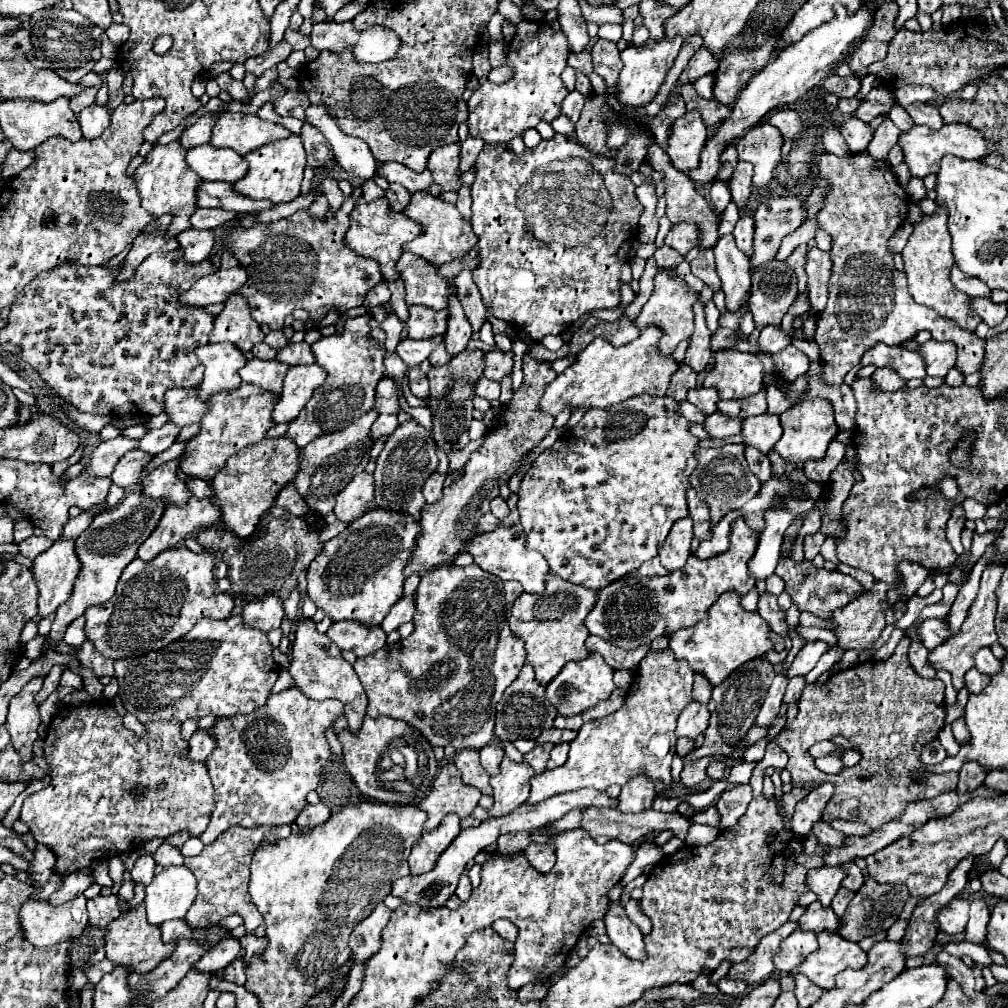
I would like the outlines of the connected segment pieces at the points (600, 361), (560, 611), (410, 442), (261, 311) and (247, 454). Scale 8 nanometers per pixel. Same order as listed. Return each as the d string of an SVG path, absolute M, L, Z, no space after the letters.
M650 326L644 328L636 340L620 348L614 348L604 338L596 338L586 346L586 350L578 354L578 360L572 366L568 366L556 376L556 380L548 384L540 400L540 410L558 416L564 408L610 408L638 394L666 396L670 376L678 370L678 362L674 362L672 356L658 356L656 342L660 336L662 332Z
M554 576L554 586L548 588L546 592L520 594L520 598L516 598L510 616L510 628L512 632L516 632L518 638L524 640L528 652L526 664L534 666L536 680L540 684L546 686L562 670L566 662L582 660L588 656L588 650L584 646L588 630L582 622L588 610L592 610L594 602L596 602L596 590L564 582L558 576Z
M414 418L400 424L396 432L388 436L380 456L376 458L376 472L374 472L376 508L408 514L416 522L420 522L420 510L426 504L422 496L422 486L430 478L430 474L436 472L436 468L438 468L438 456L432 432L420 426Z
M350 194L338 210L328 208L324 220L300 210L278 222L260 222L252 228L232 224L224 230L222 248L234 254L240 266L248 270L248 282L238 292L248 300L256 322L278 330L278 322L284 322L294 308L306 310L311 320L318 321L330 310L345 312L363 304L364 294L382 280L382 274L376 262L348 250L344 244L352 206L354 196Z
M276 438L276 440L262 440L252 444L240 454L232 456L224 470L212 478L212 504L218 506L222 514L222 526L236 534L238 538L246 538L254 532L260 522L260 516L274 504L276 494L288 482L292 482L298 470L298 454L300 450L292 440Z

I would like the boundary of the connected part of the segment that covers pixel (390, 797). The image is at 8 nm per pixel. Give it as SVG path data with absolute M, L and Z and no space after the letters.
M368 718L364 720L364 726L360 732L352 734L350 730L344 730L338 738L342 742L342 750L344 750L344 764L348 768L348 772L352 774L360 794L364 794L366 798L374 800L374 802L384 802L384 804L394 804L394 806L404 806L404 804L412 804L414 802L414 796L408 796L408 794L398 794L398 792L390 792L390 790L384 790L378 786L378 776L376 776L376 768L378 768L378 762L382 760L386 748L390 746L390 742L394 738L404 738L404 735L409 731L409 725L402 720L392 720L392 718Z

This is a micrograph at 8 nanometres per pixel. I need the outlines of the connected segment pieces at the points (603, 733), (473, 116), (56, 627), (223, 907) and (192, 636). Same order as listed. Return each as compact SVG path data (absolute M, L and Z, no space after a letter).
M672 650L648 654L640 662L624 706L614 714L582 724L578 736L570 742L566 764L556 770L546 770L540 776L532 776L530 796L524 804L538 804L544 802L544 798L580 788L606 790L610 784L624 786L640 774L652 784L662 782L668 788L672 784L670 764L675 754L676 718L680 716L680 710L692 702L692 680L694 672L686 662L680 662L678 666Z
M524 20L516 26L516 34L508 46L504 65L514 68L514 76L504 84L482 84L472 92L468 100L468 132L474 138L482 138L486 144L508 146L512 138L524 130L534 128L538 122L552 122L560 116L562 98L568 90L564 88L560 74L566 68L570 54L568 42L560 30L540 20Z
M140 492L128 494L114 510L104 512L92 520L92 524L76 538L76 556L80 558L80 574L74 582L74 592L56 610L56 618L52 622L52 630L46 636L46 650L54 650L54 646L64 638L64 632L72 620L82 616L88 606L104 604L114 596L116 582L122 574L122 570L136 558L136 552L140 544L150 536L150 532L156 528L162 512L164 512L164 500L152 500L144 498Z
M232 826L224 834L216 838L210 846L204 846L204 850L198 856L186 858L184 866L196 876L198 880L198 896L192 902L186 922L190 926L216 926L220 918L238 914L244 918L246 934L252 934L256 926L262 924L262 916L256 910L256 904L252 902L248 894L248 880L250 880L250 860L256 852L256 848L264 842L280 842L292 834L290 826L258 826L258 828L242 828Z
M232 616L226 620L200 620L186 636L176 640L174 644L148 652L138 658L122 658L114 662L116 680L120 684L118 696L126 708L126 712L134 714L142 724L148 722L186 722L188 718L200 716L238 716L250 714L254 708L264 706L266 698L274 682L278 680L278 666L272 658L272 646L264 632L246 628L240 616Z

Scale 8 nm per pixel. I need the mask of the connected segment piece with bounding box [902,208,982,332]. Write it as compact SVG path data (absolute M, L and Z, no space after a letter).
M938 208L934 216L924 216L922 222L914 224L914 232L906 248L902 250L904 272L908 276L908 290L914 302L932 308L942 318L956 322L964 330L974 332L976 326L982 322L982 318L970 310L968 294L956 290L950 282L950 268L954 264L954 254L952 254L952 236L948 234L948 228L946 228L946 218L948 218L946 210Z

